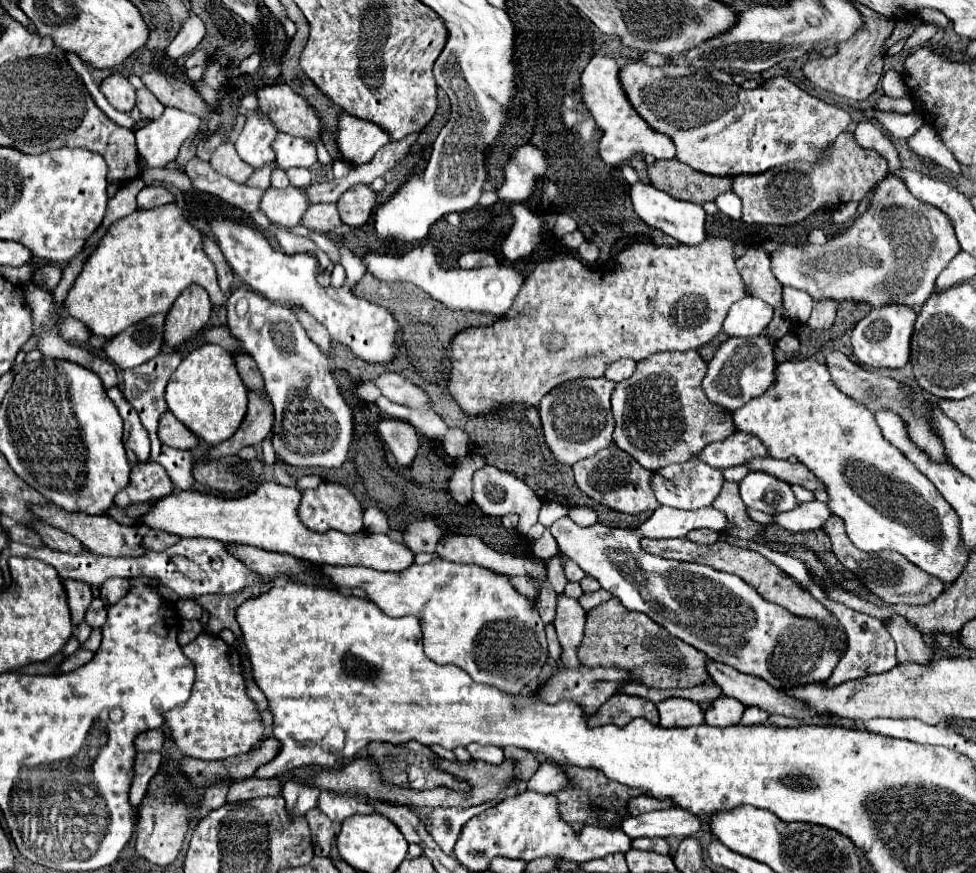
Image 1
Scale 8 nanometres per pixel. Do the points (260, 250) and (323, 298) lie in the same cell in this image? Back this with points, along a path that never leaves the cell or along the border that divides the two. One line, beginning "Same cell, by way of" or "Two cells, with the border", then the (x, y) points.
Same cell, by way of (321, 300)

